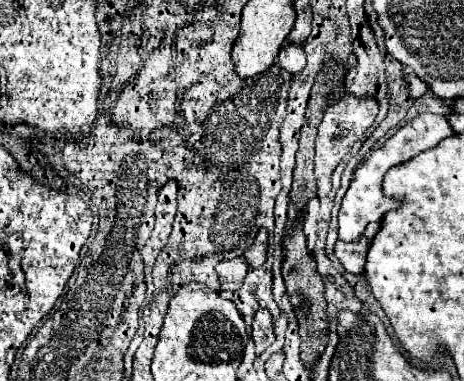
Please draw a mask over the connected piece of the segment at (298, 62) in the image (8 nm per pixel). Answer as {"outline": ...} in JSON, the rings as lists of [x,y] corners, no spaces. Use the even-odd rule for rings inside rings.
{"outline":[[[285,44],[279,52],[279,58],[277,58],[277,64],[281,70],[289,72],[289,74],[297,74],[305,68],[305,54],[303,54],[303,48],[297,46],[297,44]]]}

